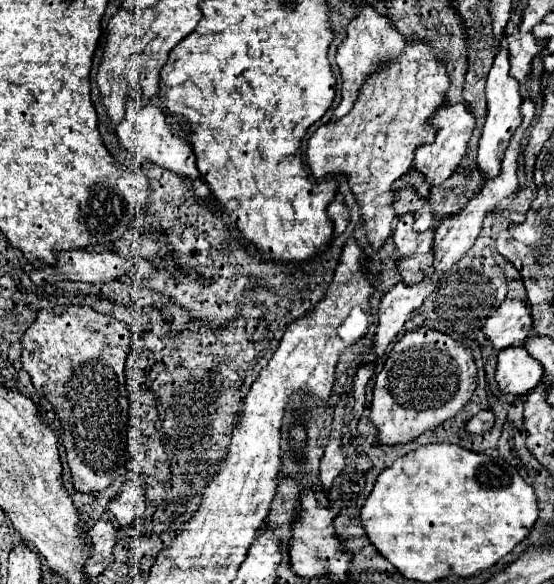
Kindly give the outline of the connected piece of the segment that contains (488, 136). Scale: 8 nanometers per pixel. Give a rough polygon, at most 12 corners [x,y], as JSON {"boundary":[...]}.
{"boundary":[[500,48],[486,80],[488,116],[478,168],[498,174],[522,98]]}

